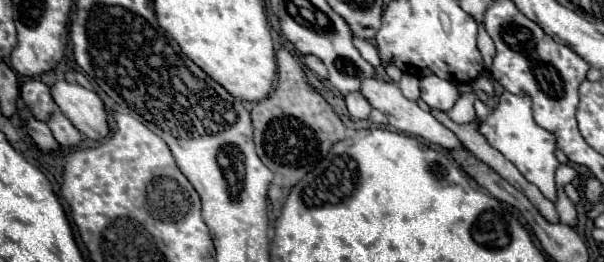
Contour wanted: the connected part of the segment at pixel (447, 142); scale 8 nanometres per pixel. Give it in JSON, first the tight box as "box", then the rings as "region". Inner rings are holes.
{"box":[361,79,463,151],"region":[[[365,79],[365,83],[361,83],[361,93],[365,95],[365,99],[375,107],[379,109],[391,127],[395,127],[397,131],[403,131],[407,135],[417,135],[417,137],[423,137],[425,141],[433,143],[433,145],[439,145],[447,151],[453,151],[453,149],[461,149],[463,143],[457,139],[457,135],[447,129],[445,125],[441,125],[431,113],[423,111],[415,101],[409,101],[403,97],[401,89],[395,85],[395,83],[387,83],[387,81],[381,81],[381,79]]]}

